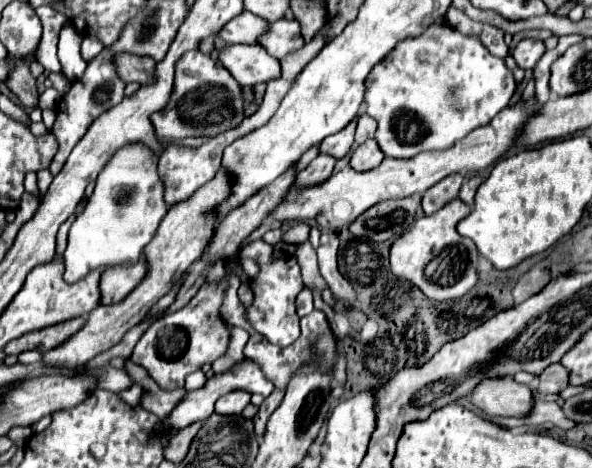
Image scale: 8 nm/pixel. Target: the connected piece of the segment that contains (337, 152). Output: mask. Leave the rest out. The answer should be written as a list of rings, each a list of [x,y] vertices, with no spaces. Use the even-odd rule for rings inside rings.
[[[353,119],[343,131],[339,131],[339,133],[335,133],[335,135],[329,135],[329,137],[319,145],[319,153],[321,153],[321,155],[331,155],[331,157],[337,159],[337,161],[343,159],[343,157],[349,153],[351,145],[353,145],[355,123],[357,123],[357,119]]]

